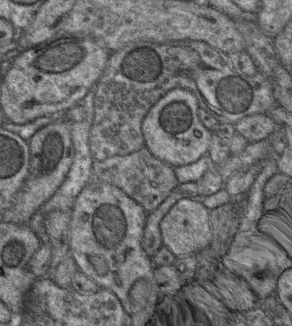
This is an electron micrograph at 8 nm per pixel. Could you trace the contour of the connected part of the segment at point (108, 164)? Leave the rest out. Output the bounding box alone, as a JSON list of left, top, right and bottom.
[93,147,179,213]

